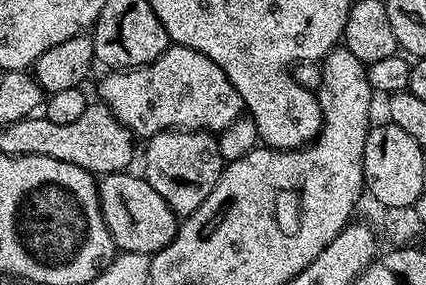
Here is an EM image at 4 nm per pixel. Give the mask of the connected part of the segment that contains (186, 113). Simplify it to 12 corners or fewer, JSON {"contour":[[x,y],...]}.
{"contour":[[179,44],[110,70],[101,103],[135,137],[222,132],[236,86]]}

